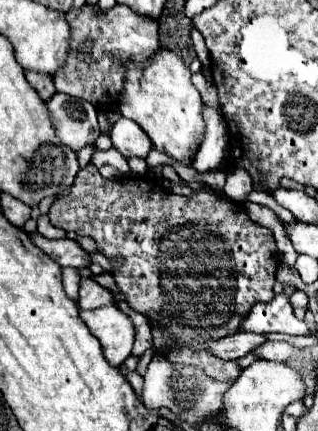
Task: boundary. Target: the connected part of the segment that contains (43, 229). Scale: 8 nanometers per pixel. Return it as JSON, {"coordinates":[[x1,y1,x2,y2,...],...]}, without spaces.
{"coordinates":[[41,215,41,217,37,219,37,231,39,231,43,237,49,237,49,239,61,239,61,237,65,237,65,231,55,229,55,227,49,223,49,215]]}

